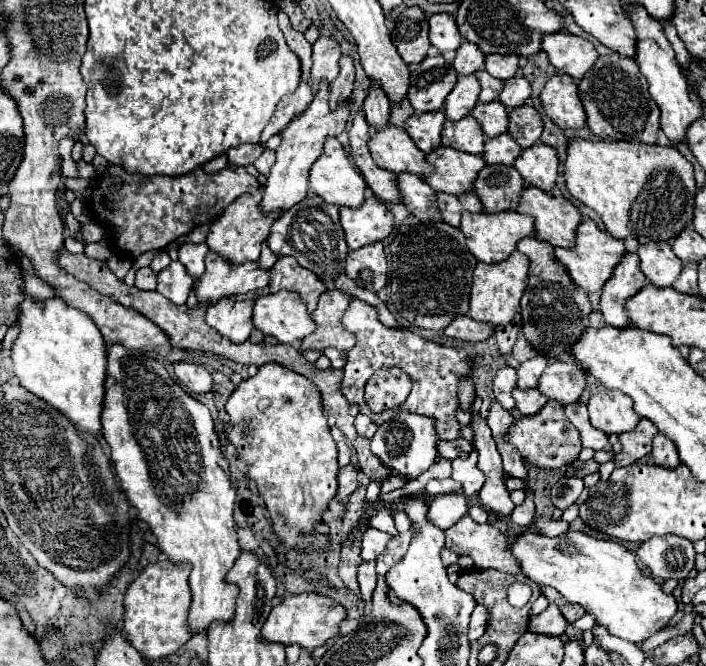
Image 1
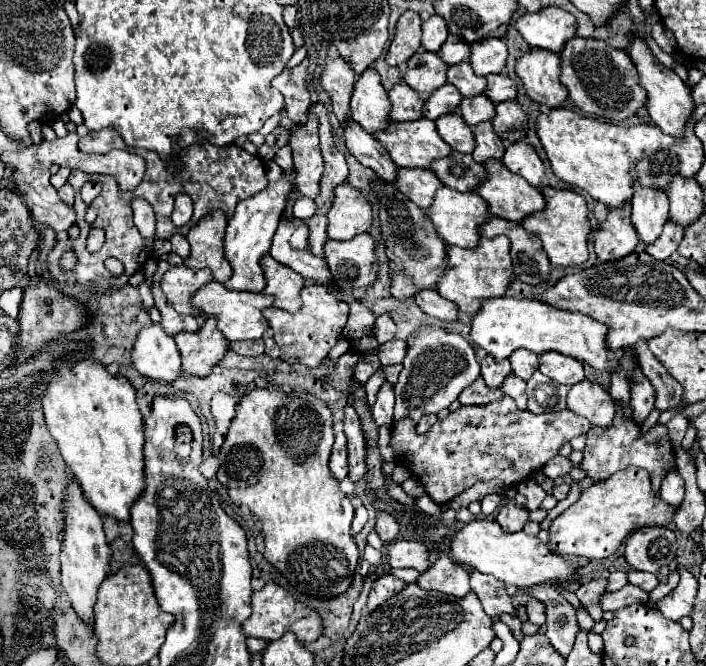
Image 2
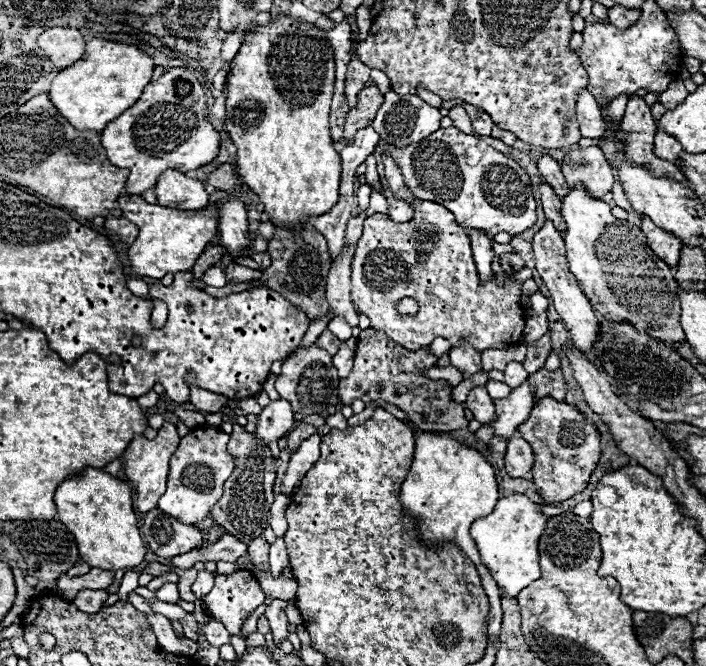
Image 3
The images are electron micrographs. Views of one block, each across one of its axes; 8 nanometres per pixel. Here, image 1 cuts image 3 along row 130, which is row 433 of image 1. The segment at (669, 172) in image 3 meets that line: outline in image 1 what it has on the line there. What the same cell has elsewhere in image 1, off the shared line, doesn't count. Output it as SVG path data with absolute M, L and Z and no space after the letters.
M642 418L638 426L626 434L618 434L622 450L614 456L616 466L630 466L636 460L650 454L652 440L658 433L656 426L647 418Z

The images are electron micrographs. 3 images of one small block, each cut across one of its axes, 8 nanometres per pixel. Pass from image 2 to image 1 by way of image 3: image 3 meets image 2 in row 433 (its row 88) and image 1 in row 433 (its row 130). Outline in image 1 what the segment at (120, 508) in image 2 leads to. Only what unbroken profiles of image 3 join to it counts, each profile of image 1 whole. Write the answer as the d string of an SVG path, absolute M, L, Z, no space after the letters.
M24 296L18 304L18 326L20 334L14 340L10 356L16 380L38 398L62 410L80 432L94 432L100 436L106 342L98 326L86 316L86 312L68 306L60 296L46 300Z

